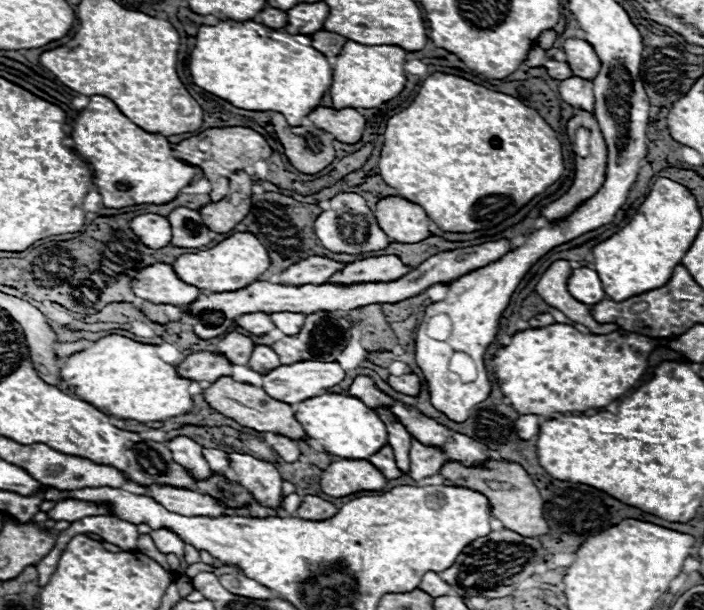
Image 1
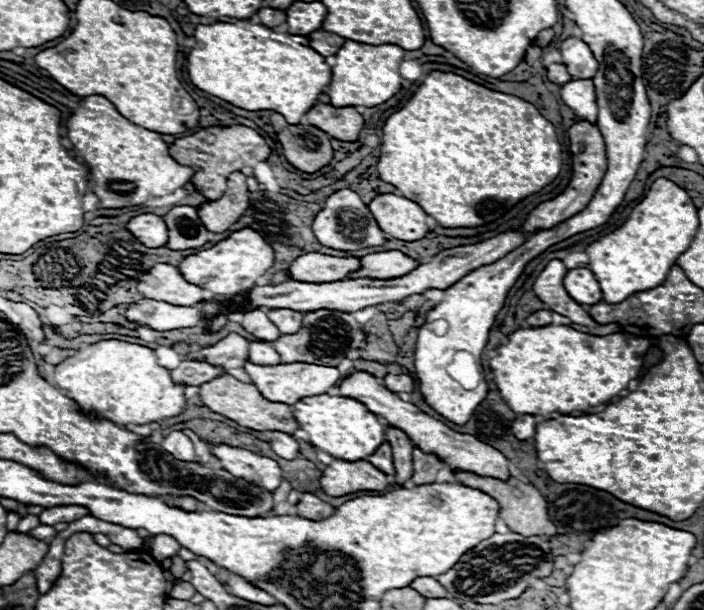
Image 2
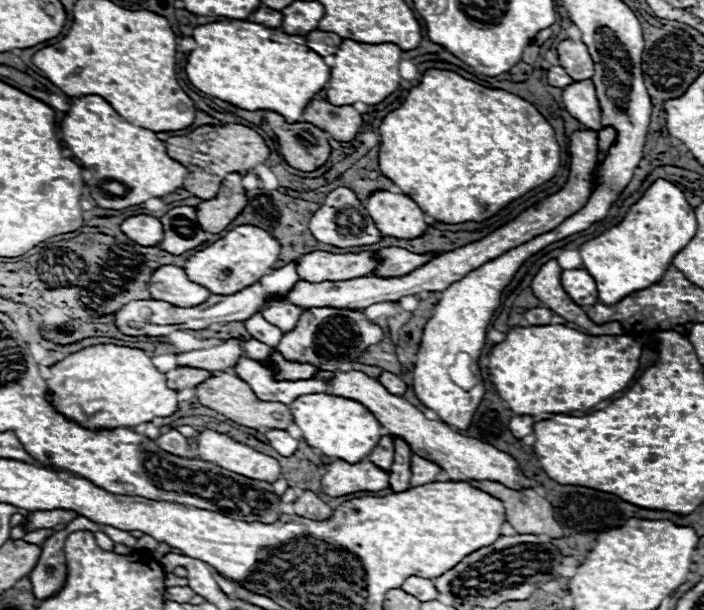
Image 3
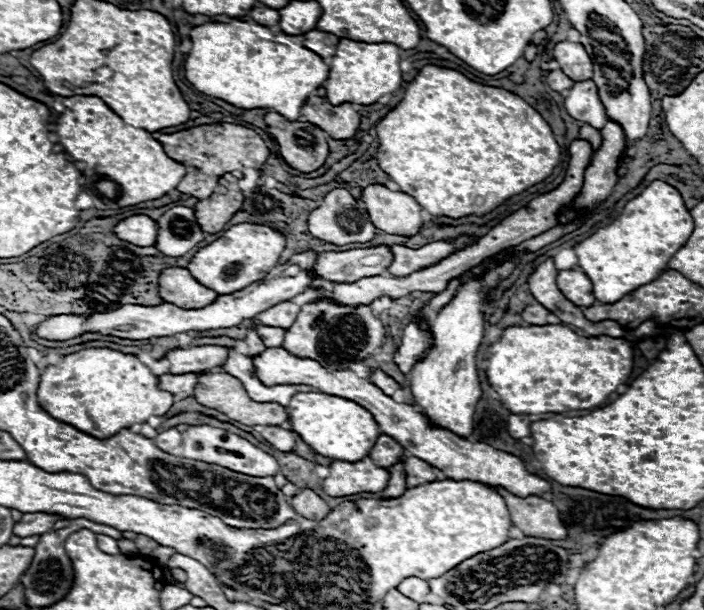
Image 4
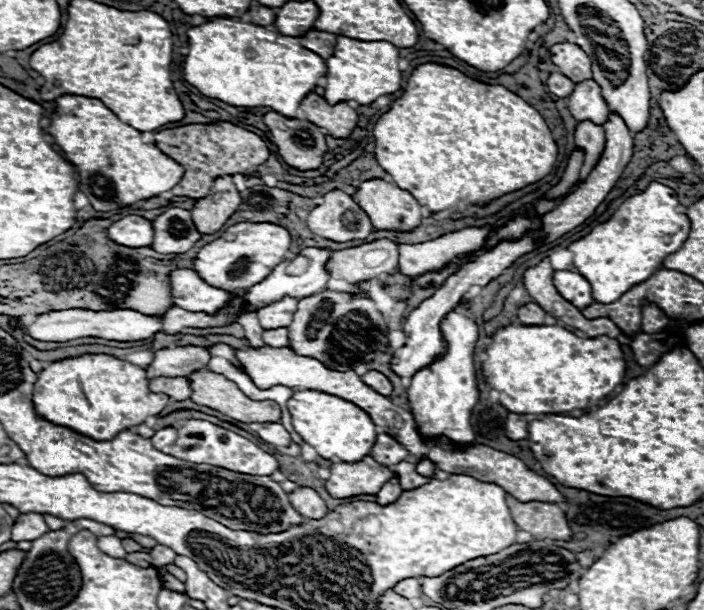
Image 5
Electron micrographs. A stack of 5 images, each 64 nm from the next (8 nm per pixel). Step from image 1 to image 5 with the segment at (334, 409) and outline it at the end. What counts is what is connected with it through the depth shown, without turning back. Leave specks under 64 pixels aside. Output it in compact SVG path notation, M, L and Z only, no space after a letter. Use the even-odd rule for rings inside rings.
M294 390L288 400L288 412L292 416L292 426L300 434L300 438L316 448L318 456L332 462L360 462L370 454L376 442L376 426L372 418L362 412L356 404L342 400L338 396L330 396L318 390Z

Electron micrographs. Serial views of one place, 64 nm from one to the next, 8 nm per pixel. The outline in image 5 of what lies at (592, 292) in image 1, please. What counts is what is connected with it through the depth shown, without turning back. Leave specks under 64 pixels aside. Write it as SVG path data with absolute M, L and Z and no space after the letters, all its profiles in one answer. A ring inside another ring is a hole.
M556 270L554 286L558 288L558 292L562 292L562 296L566 296L566 300L570 300L570 304L576 304L576 308L584 308L594 302L588 280L578 272Z

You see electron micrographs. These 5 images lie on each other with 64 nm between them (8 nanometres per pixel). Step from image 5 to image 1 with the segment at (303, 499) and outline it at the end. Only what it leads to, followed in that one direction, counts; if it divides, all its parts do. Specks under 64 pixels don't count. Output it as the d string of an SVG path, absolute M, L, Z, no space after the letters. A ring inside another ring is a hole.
M308 494L308 496L304 496L302 504L298 506L296 516L304 518L304 520L326 520L326 518L332 518L336 512L338 512L338 508L334 504Z

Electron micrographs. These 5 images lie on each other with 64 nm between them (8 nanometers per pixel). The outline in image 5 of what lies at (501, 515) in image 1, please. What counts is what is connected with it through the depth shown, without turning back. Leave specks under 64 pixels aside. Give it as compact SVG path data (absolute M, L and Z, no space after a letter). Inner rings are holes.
M510 494L506 504L520 530L532 532L534 538L570 540L572 528L568 526L566 514L552 502L518 502Z

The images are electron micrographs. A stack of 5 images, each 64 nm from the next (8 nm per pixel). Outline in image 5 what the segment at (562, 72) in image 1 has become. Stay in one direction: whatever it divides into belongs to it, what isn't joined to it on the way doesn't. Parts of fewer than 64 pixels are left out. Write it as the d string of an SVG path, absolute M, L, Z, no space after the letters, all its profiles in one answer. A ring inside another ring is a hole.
M552 72L550 78L546 80L546 86L558 98L568 98L572 94L572 90L574 90L574 82L570 78L566 78L564 74L560 74L560 72Z

